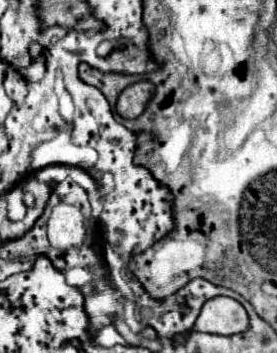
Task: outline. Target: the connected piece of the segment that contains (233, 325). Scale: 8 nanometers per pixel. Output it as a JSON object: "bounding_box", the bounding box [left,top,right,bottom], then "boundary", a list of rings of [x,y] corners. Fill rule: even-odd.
{"bounding_box":[193,296,249,334],"boundary":[[[225,296],[211,298],[201,308],[201,318],[197,318],[193,330],[195,332],[211,332],[211,334],[241,334],[249,328],[249,318],[245,308]]]}

